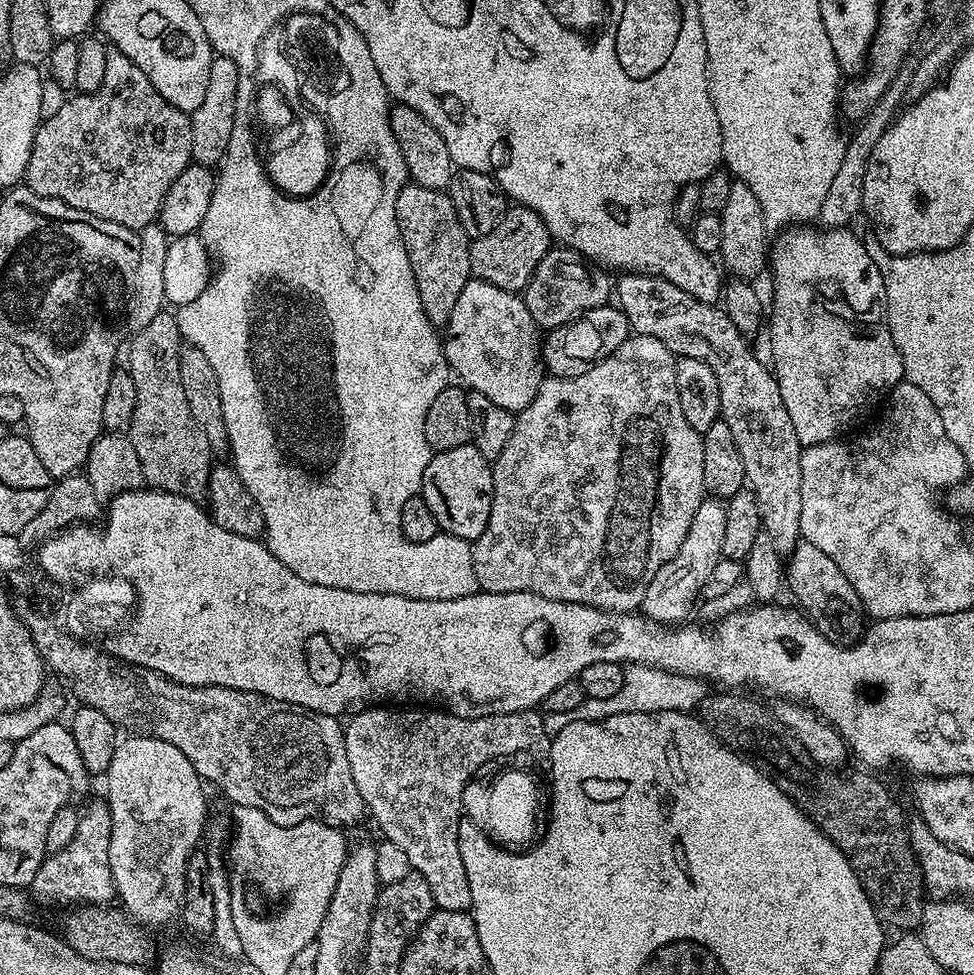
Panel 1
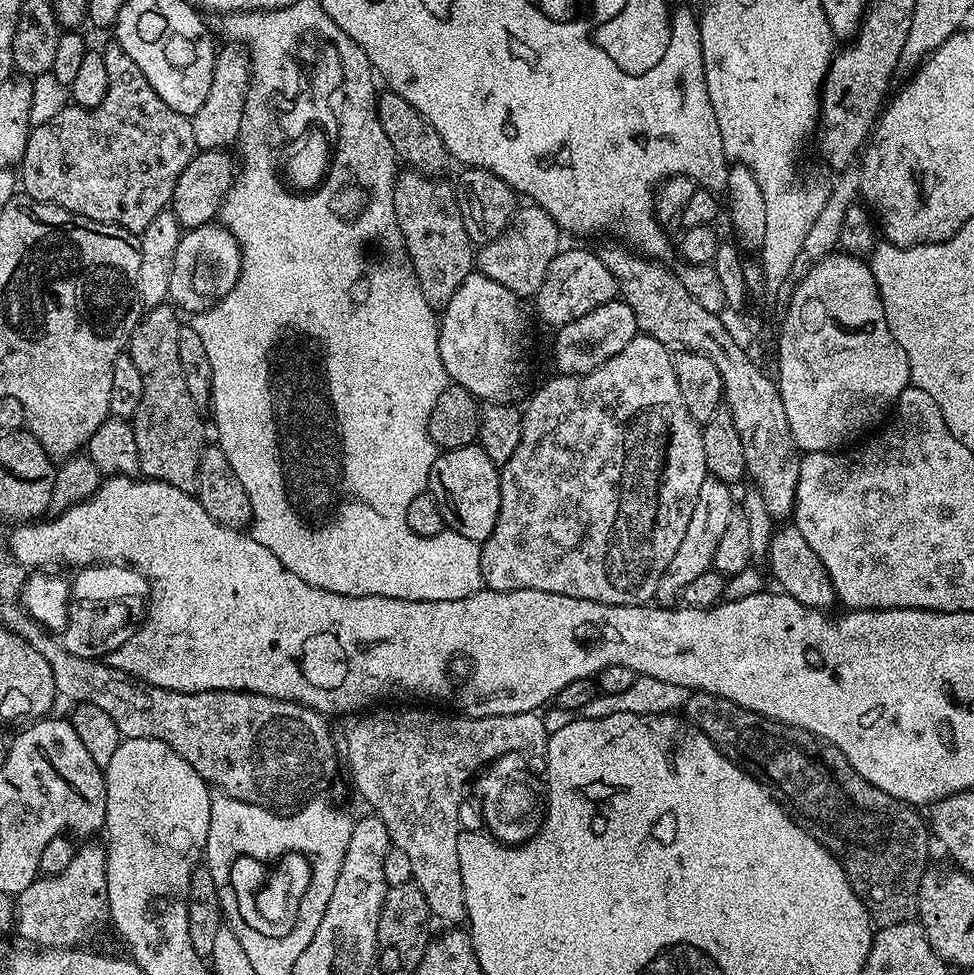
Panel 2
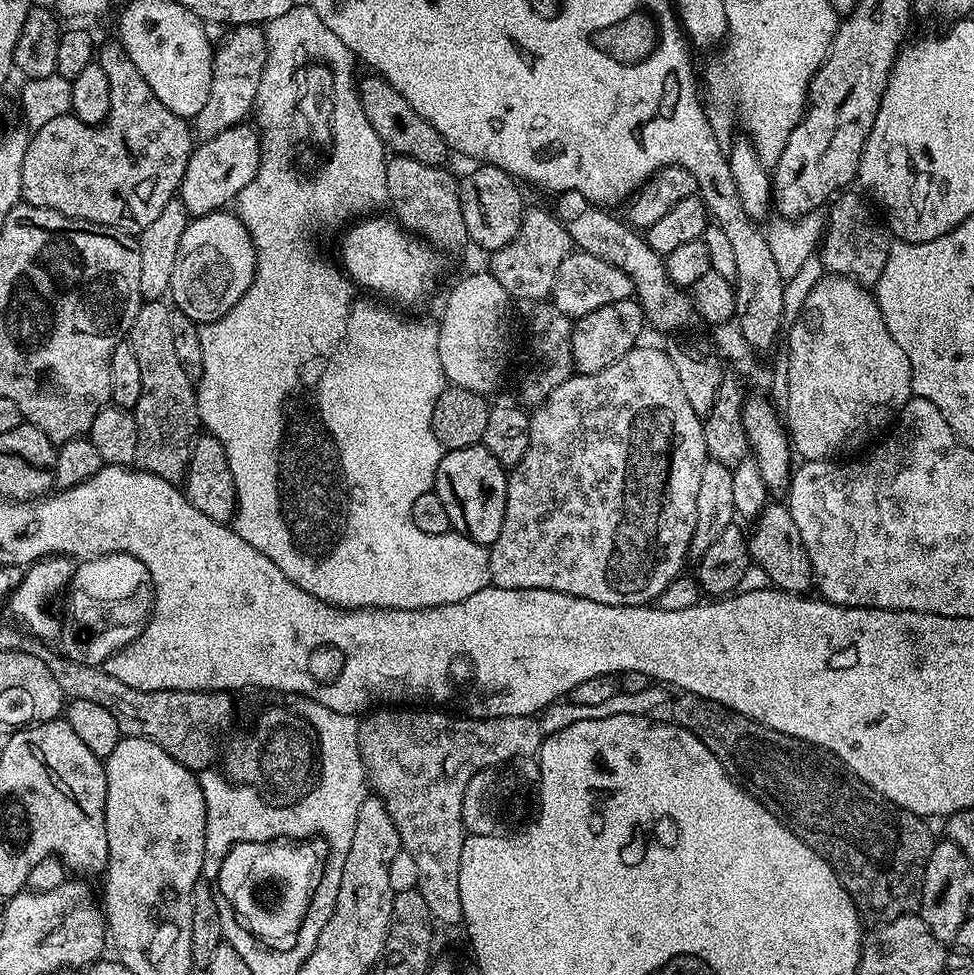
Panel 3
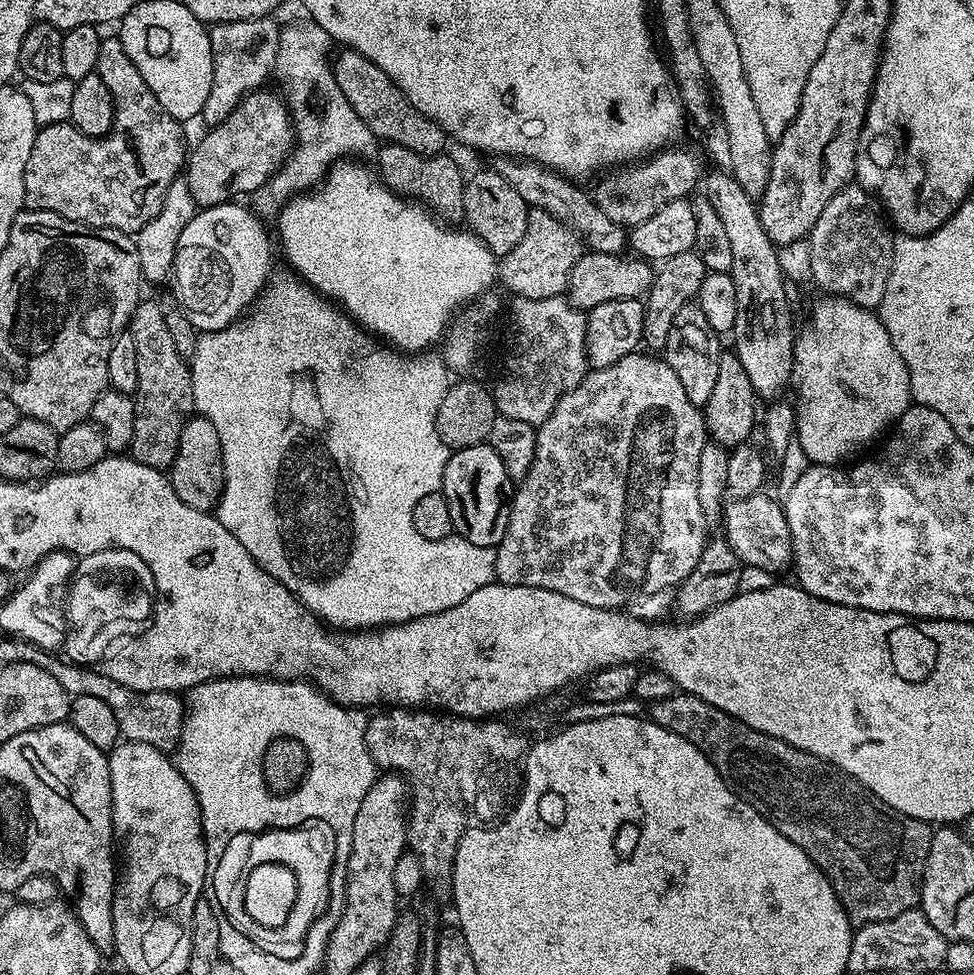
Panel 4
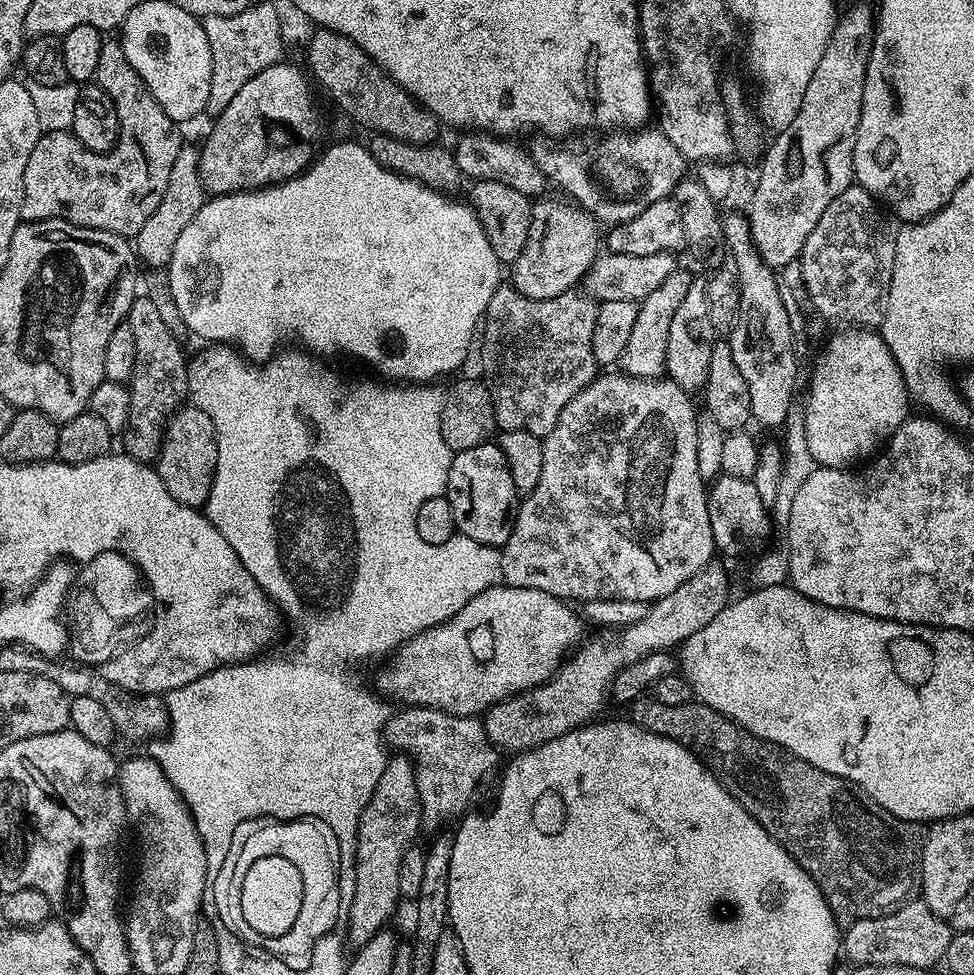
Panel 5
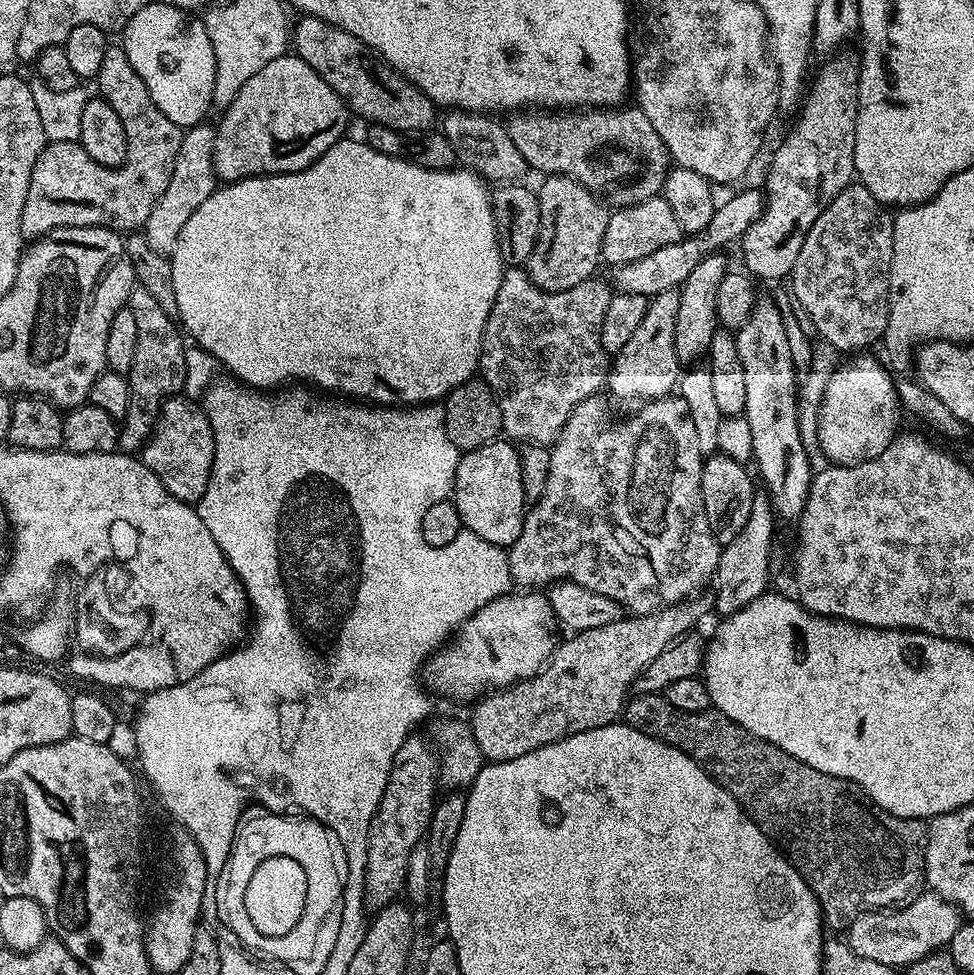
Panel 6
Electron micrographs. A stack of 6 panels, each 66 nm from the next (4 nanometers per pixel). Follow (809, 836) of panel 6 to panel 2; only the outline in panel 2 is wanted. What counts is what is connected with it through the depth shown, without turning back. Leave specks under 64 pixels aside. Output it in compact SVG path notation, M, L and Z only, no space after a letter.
M693 691L682 712L688 723L702 730L702 734L706 734L710 742L714 742L714 746L723 756L736 761L745 772L757 772L759 779L783 801L789 813L836 858L843 866L850 886L868 907L868 915L877 925L901 924L917 915L918 890L924 873L930 867L930 828L925 817L923 820L913 805L903 804L898 798L878 790L878 786L866 782L866 778L862 778L862 774L858 774L854 766L850 766L848 759L838 749L812 737L801 728L777 724L775 720L767 720L765 716L709 692Z

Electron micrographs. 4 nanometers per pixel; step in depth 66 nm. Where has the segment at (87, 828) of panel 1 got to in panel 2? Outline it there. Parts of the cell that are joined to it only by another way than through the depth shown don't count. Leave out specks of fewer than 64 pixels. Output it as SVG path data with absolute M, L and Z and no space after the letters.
M88 842L88 844L83 848L83 846L77 847L74 858L70 858L70 866L66 866L66 870L62 870L62 874L57 876L45 876L41 875L39 878L33 880L30 886L26 886L26 890L22 890L19 896L15 897L14 903L16 905L16 915L14 917L14 932L17 932L24 940L29 940L29 945L39 946L41 949L45 948L73 948L83 945L80 944L100 923L105 923L108 920L108 895L106 894L106 852L103 847L100 848L96 842Z

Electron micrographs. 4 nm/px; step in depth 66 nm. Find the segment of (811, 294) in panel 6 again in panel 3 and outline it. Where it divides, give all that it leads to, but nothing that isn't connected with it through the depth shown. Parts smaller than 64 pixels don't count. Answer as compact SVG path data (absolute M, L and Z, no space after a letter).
M852 190L845 191L831 205L833 208L827 209L826 227L818 248L818 257L829 273L848 276L865 286L875 286L882 274L882 266L886 266L890 236L877 213L870 207L869 201L863 195L860 196L855 196Z

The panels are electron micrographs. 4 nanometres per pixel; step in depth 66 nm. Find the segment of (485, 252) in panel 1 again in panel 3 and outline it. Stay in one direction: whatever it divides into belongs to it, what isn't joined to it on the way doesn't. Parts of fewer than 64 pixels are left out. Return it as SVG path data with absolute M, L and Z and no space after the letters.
M529 207L521 218L520 229L513 240L491 253L490 271L494 278L498 278L498 282L502 282L502 290L506 290L513 301L544 302L552 295L558 266L562 266L573 248L572 239L568 237L564 225L549 209L547 212L544 208Z

